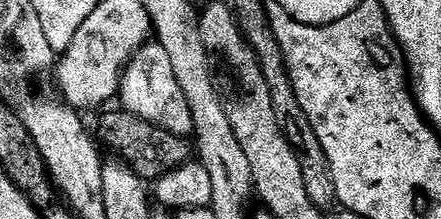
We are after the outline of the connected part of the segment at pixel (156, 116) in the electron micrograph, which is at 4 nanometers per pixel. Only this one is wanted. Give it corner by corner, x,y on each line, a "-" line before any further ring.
159,42
145,44
128,63
128,67
124,69
124,77
120,79
118,100
119,103
124,103
121,105
127,111
162,130
170,130
170,134
185,138
193,135
190,102
186,102
186,94
182,94
178,78
174,78
174,66

